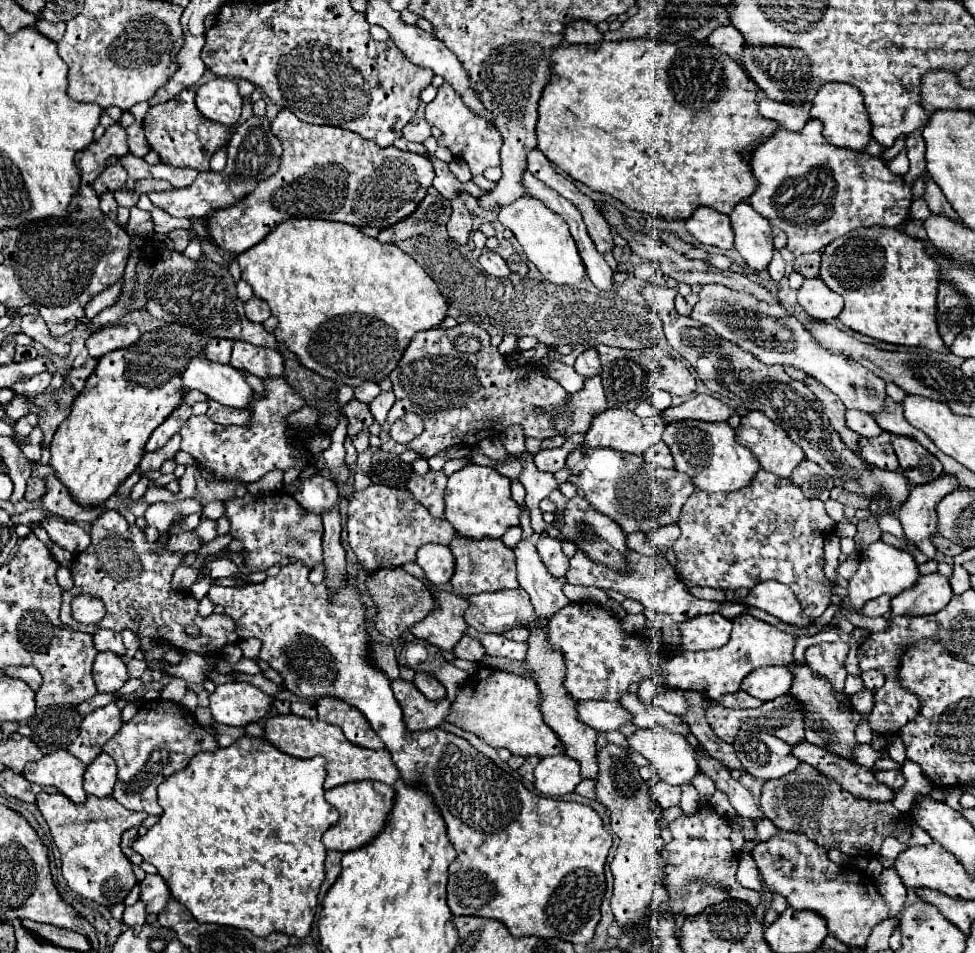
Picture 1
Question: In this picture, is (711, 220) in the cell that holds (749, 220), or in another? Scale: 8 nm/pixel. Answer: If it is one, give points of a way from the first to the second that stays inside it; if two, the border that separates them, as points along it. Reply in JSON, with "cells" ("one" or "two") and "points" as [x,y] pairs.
{"cells":"two","points":[[728,215],[734,233],[734,248]]}

